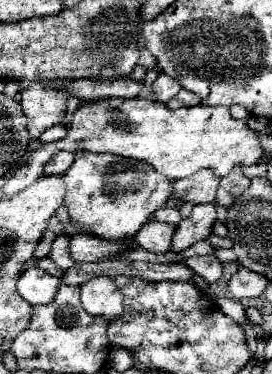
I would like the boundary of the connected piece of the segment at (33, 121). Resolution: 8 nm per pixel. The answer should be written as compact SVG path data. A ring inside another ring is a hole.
M51 80L51 82L31 82L29 88L21 92L21 108L27 116L27 128L31 138L39 138L45 128L51 124L63 122L67 108L69 82Z

